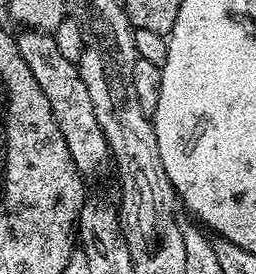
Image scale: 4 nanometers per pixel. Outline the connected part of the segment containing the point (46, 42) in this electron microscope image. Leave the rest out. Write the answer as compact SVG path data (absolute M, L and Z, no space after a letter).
M23 30L20 33L17 36L19 53L21 58L25 58L29 70L33 70L33 78L37 78L37 86L41 86L42 93L49 100L51 113L53 118L57 118L57 126L61 130L61 138L65 138L65 146L69 146L69 158L73 158L77 170L83 177L91 178L91 176L101 175L106 170L107 164L109 168L112 163L111 148L107 145L105 134L93 114L93 102L89 98L89 89L85 87L85 82L79 73L78 63L65 58L65 54L61 54L61 50L57 50L57 42L52 33L38 30Z

